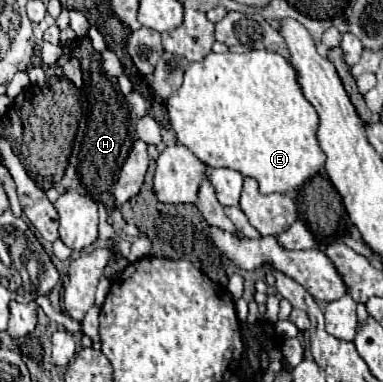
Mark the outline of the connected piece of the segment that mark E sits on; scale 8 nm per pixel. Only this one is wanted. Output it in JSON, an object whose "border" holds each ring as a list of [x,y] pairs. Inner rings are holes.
{"border":[[[249,50],[243,54],[207,54],[201,62],[193,62],[187,68],[179,92],[167,100],[167,112],[177,140],[187,146],[203,164],[211,168],[231,168],[243,176],[255,178],[261,194],[283,194],[297,190],[325,164],[325,154],[315,138],[319,126],[317,112],[303,96],[291,62],[277,52]]]}

